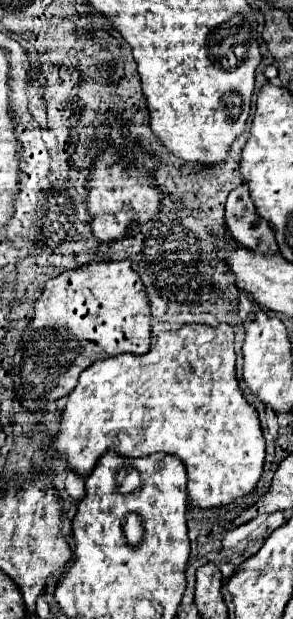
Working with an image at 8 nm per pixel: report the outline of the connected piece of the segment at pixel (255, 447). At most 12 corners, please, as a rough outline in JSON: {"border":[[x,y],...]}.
{"border":[[234,327],[82,371],[50,451],[170,453],[198,507],[264,465]]}

